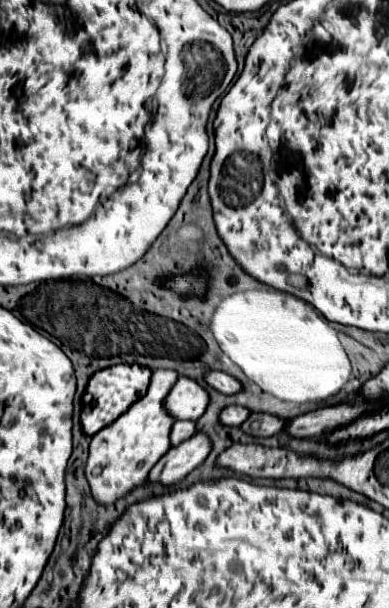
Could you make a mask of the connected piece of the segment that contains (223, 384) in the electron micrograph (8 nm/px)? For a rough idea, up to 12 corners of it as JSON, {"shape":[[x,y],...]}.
{"shape":[[222,371],[206,373],[206,381],[224,395],[242,391],[236,377]]}

